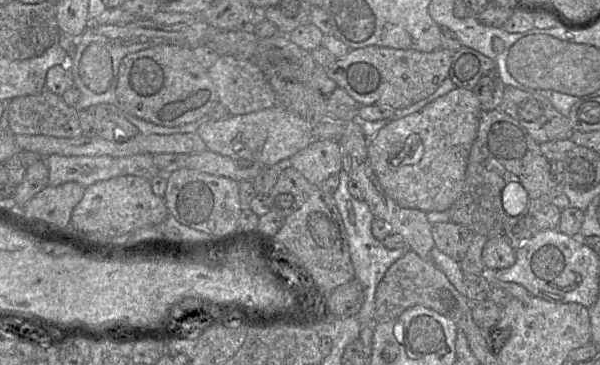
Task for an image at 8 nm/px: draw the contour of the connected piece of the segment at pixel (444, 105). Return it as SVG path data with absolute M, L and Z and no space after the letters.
M455 88L418 112L389 121L368 140L369 162L384 192L407 209L448 211L462 192L481 113L473 90Z

